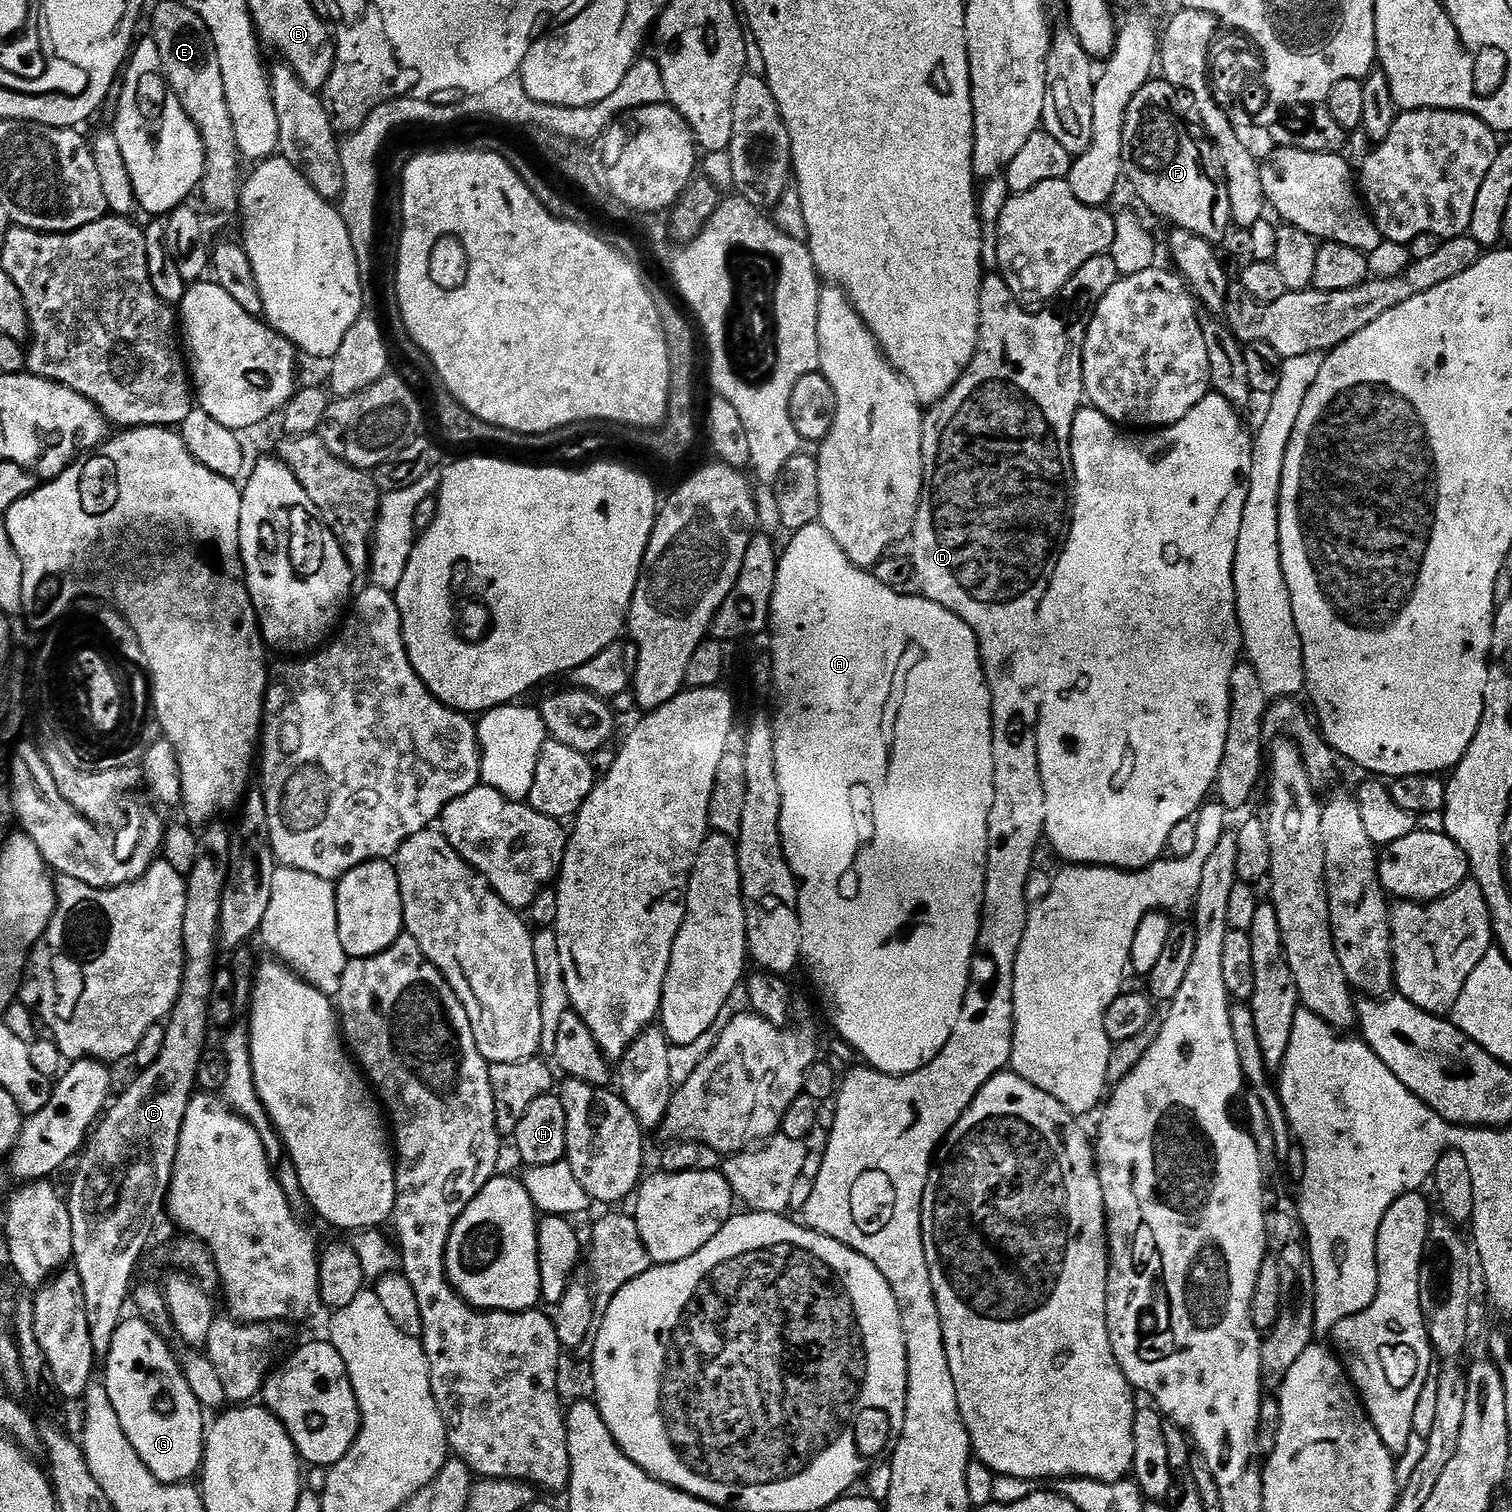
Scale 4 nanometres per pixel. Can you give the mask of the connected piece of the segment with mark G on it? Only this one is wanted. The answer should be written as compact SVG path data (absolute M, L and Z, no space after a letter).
M142 1319L121 1320L110 1346L110 1354L106 1357L105 1364L108 1365L104 1368L102 1383L110 1394L110 1402L114 1402L114 1414L118 1414L118 1422L122 1422L126 1438L130 1438L130 1446L138 1450L138 1458L146 1462L154 1478L167 1484L182 1484L191 1481L192 1475L195 1472L197 1475L204 1463L206 1410L198 1402L198 1398L194 1398L194 1390L190 1390L184 1373L180 1371L177 1353L168 1349L168 1343L165 1337Z

